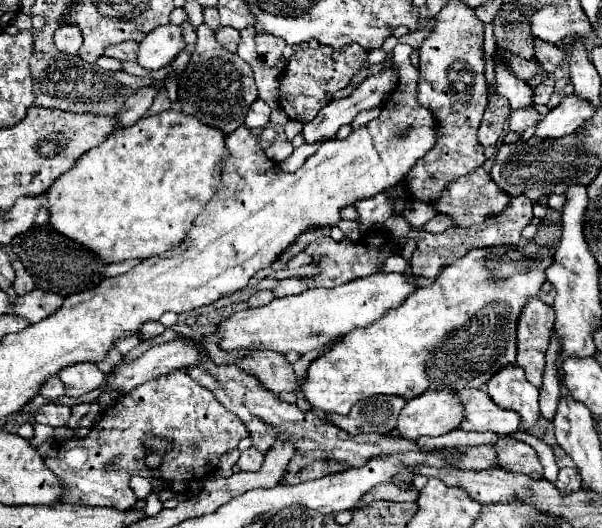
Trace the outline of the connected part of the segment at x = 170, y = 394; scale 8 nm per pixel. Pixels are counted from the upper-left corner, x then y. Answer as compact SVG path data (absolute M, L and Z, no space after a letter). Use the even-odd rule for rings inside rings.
M174 370L120 396L104 410L100 422L94 422L88 436L74 436L66 444L60 444L58 456L46 458L46 466L66 484L70 492L66 502L128 510L136 504L136 496L128 486L130 476L160 476L168 482L200 480L214 474L220 456L234 450L246 436L248 432L242 420L222 408L208 388L196 384L184 370ZM146 432L174 442L174 448L164 456L158 468L146 466Z

